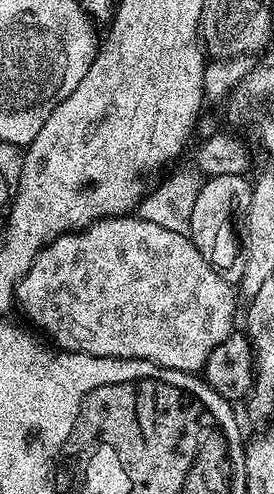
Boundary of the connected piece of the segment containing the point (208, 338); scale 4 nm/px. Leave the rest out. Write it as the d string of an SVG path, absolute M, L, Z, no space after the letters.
M138 216L102 218L79 232L62 234L50 245L43 246L34 264L30 264L26 276L22 276L22 280L16 285L16 302L28 313L28 318L34 325L41 326L57 342L53 343L61 351L92 354L95 358L141 358L166 368L200 372L207 364L210 352L214 352L214 348L218 348L218 344L222 344L222 340L226 340L234 332L232 321L236 318L238 294L233 283L231 286L224 278L227 277L215 270L202 256L202 252L198 252L188 234L172 232L170 228L162 228L161 225L152 224L150 220L142 220Z

